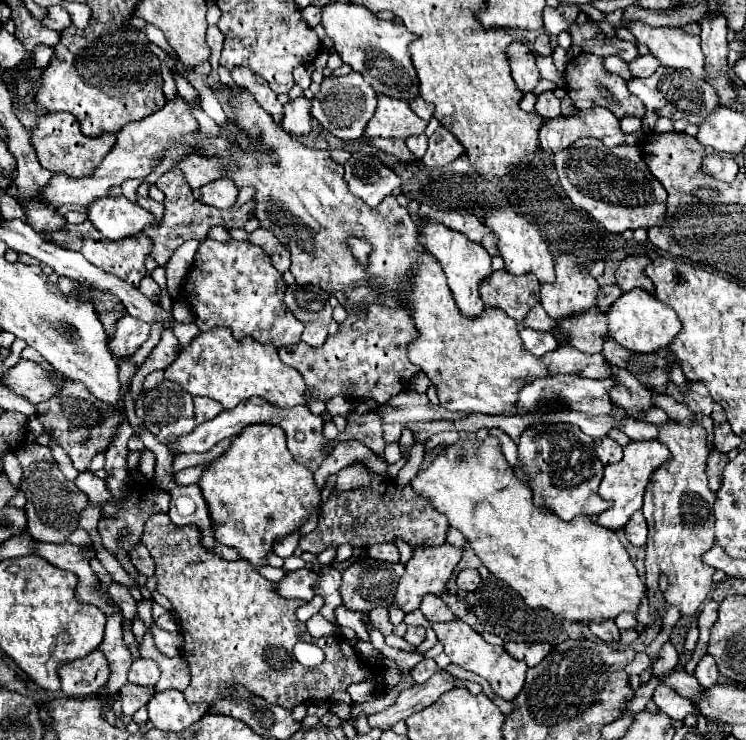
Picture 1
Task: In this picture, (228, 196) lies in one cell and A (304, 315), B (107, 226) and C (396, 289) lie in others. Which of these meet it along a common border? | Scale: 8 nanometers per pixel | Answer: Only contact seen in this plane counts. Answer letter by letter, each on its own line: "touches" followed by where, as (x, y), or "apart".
A: apart
B: apart
C: touches (233, 181)

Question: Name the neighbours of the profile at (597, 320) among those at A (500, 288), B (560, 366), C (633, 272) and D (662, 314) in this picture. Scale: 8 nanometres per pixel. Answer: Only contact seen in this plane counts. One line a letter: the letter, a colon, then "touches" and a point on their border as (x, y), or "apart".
A: apart
B: touches (582, 350)
C: apart
D: touches (606, 324)

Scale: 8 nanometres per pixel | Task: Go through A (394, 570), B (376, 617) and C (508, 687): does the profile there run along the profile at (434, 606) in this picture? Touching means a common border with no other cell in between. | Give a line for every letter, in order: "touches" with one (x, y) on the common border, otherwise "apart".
A: apart
B: apart
C: touches (444, 622)

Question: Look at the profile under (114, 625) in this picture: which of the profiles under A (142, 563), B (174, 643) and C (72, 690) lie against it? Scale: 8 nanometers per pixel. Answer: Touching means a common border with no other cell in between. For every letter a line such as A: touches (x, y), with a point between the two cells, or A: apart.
A: apart
B: apart
C: touches (107, 662)

